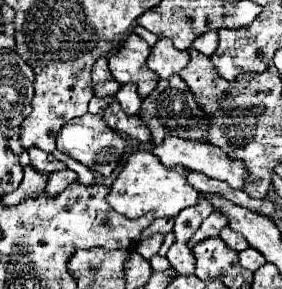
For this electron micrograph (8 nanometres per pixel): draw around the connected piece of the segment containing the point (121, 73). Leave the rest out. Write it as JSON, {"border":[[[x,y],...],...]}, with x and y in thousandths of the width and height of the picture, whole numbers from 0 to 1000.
{"border":[[[461,118],[440,159],[383,201],[390,249],[426,291],[482,291],[496,339],[518,339],[560,291],[560,263],[518,228],[532,159],[482,118]]]}

